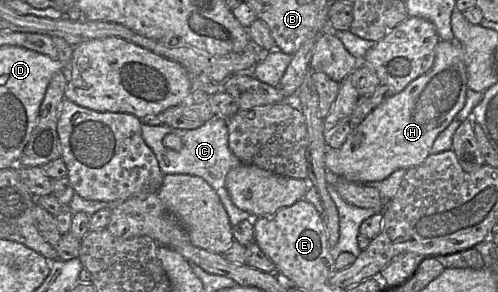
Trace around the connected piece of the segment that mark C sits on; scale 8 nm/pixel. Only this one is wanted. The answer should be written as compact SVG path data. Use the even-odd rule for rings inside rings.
M213 117L198 128L176 129L168 125L142 124L141 134L144 142L152 149L158 160L159 167L166 174L189 174L202 177L217 193L228 214L232 227L239 222L253 218L252 215L239 209L231 201L226 189L225 179L230 169L239 166L242 162L232 153L228 144L227 118ZM167 134L176 134L183 141L183 148L179 151L164 146L163 138Z

